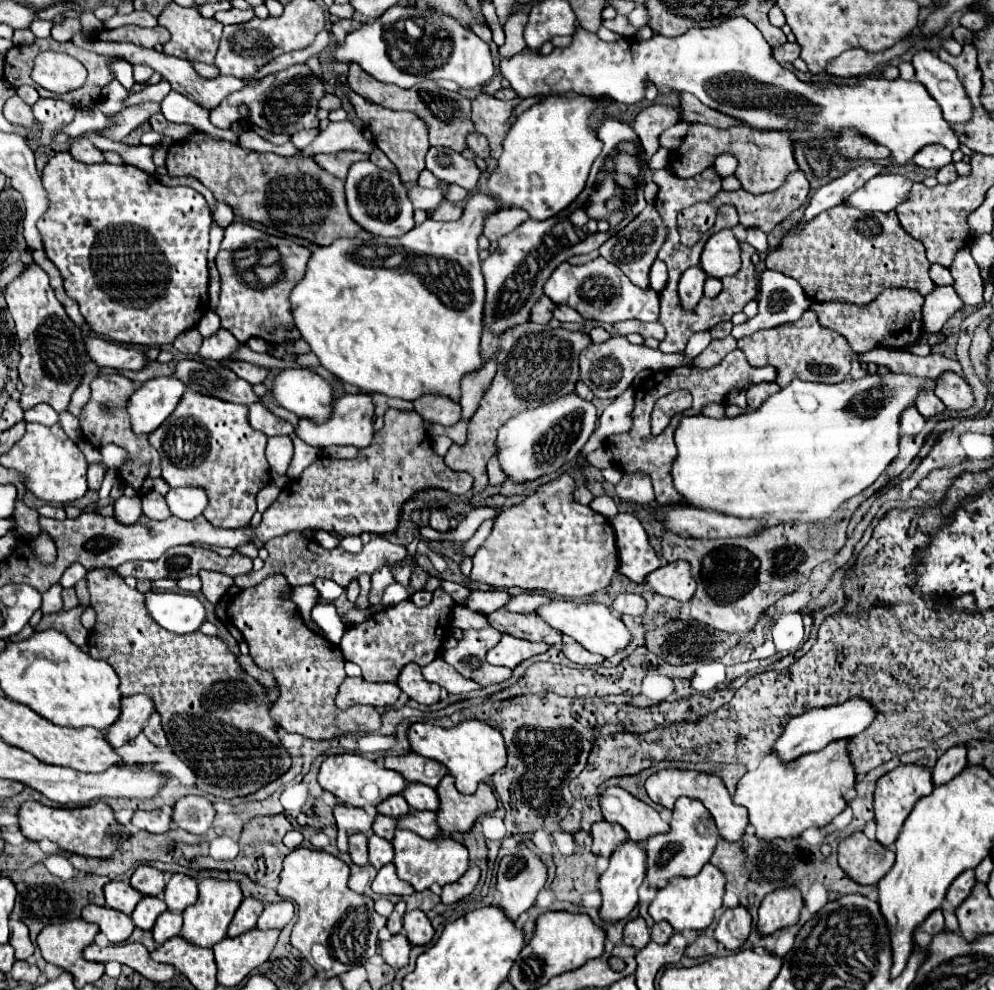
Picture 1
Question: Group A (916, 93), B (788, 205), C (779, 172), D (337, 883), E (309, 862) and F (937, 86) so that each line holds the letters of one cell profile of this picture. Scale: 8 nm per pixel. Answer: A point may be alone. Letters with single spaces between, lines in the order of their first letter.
A
B
C
D E
F

